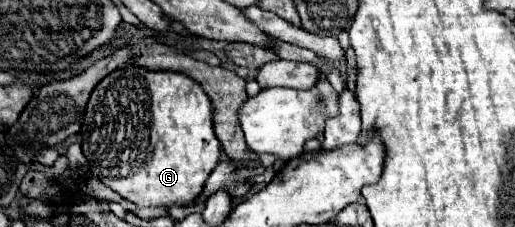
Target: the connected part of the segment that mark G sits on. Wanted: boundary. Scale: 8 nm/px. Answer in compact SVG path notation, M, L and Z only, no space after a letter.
M137 64L113 70L95 86L79 134L91 174L135 206L191 206L221 154L213 132L213 106L201 84L181 72L149 70Z

